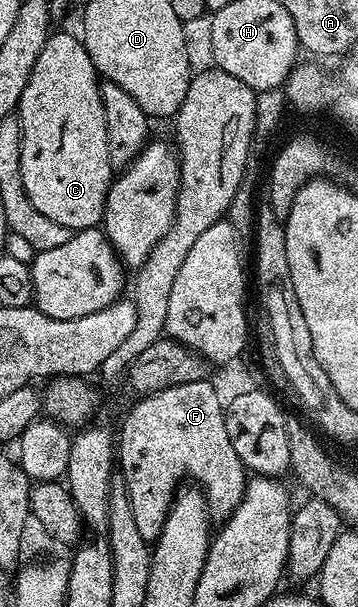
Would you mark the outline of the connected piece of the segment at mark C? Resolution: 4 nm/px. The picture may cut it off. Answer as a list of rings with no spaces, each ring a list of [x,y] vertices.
[[[59,31],[56,35],[54,32],[47,36],[41,54],[37,57],[37,65],[33,65],[33,73],[29,73],[25,93],[21,93],[17,108],[21,133],[23,134],[23,140],[21,141],[21,181],[25,181],[25,193],[29,193],[29,201],[33,201],[33,206],[41,213],[45,213],[45,217],[57,221],[57,225],[65,225],[72,233],[84,231],[90,227],[99,227],[102,224],[103,207],[107,203],[107,191],[111,188],[113,178],[113,168],[109,161],[109,141],[105,137],[105,109],[101,105],[100,82],[101,76],[95,70],[82,38],[78,34],[70,35],[67,31]]]

